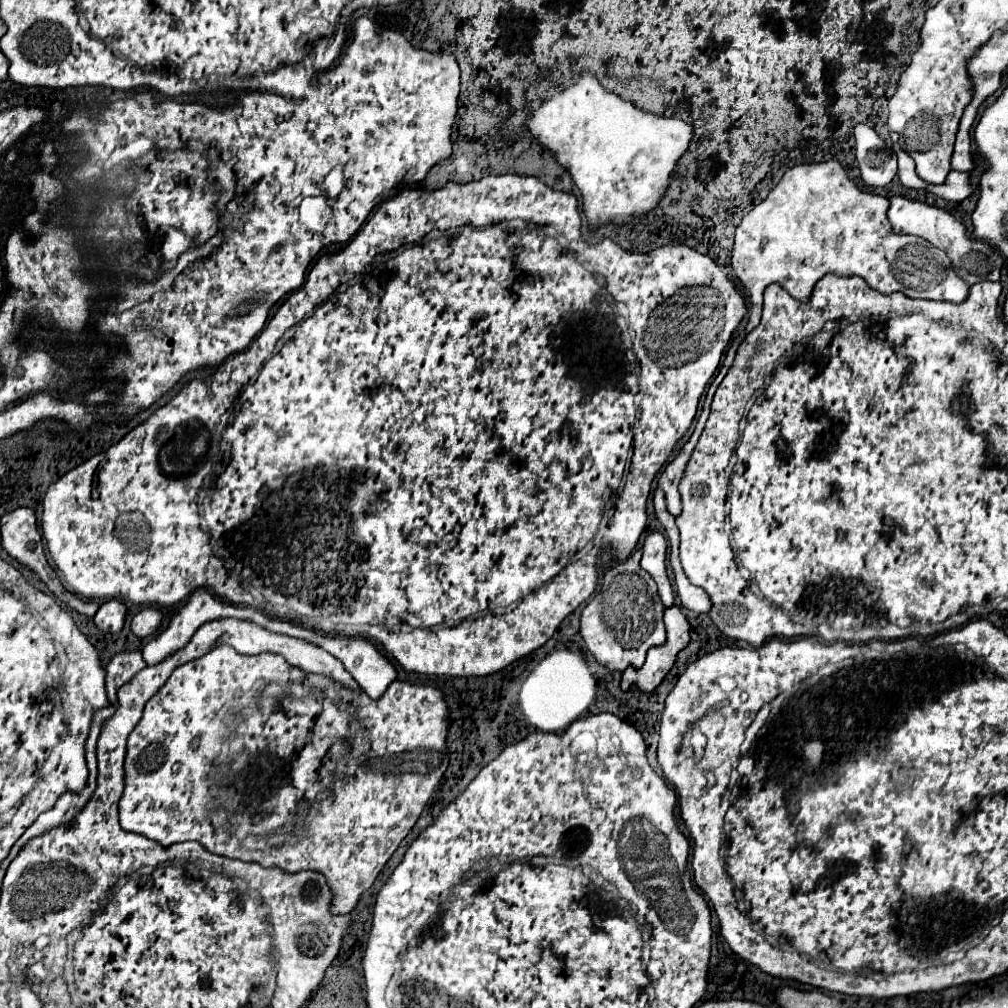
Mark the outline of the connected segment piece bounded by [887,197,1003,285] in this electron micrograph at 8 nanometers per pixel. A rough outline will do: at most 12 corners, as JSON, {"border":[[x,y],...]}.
{"border":[[891,197],[891,231],[943,249],[967,283],[999,281],[1003,257],[951,213]]}

